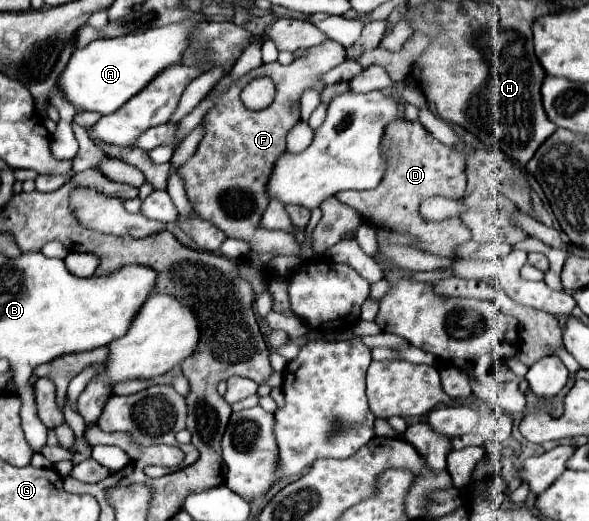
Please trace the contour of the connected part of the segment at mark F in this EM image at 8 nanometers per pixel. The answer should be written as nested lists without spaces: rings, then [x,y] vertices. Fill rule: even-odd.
[[[324,41],[308,51],[306,57],[294,59],[290,65],[268,63],[260,65],[236,83],[232,83],[214,101],[210,113],[204,115],[204,137],[188,163],[178,169],[186,183],[186,197],[194,211],[222,229],[228,237],[242,239],[254,253],[300,256],[300,244],[286,231],[270,231],[260,227],[260,219],[269,204],[266,186],[276,160],[286,150],[288,131],[300,121],[300,97],[306,89],[322,91],[322,75],[346,59],[346,49],[336,41]],[[272,75],[276,83],[276,99],[270,107],[250,111],[240,101],[240,91],[256,77]],[[234,191],[234,193],[228,193]]]

